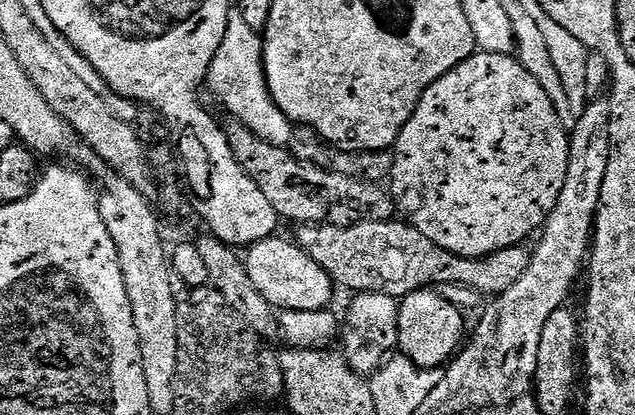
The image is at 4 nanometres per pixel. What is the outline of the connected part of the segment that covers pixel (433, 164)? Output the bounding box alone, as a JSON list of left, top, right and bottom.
[388,51,570,256]

